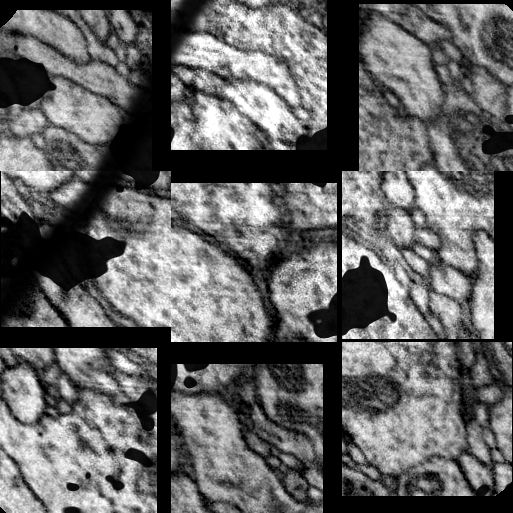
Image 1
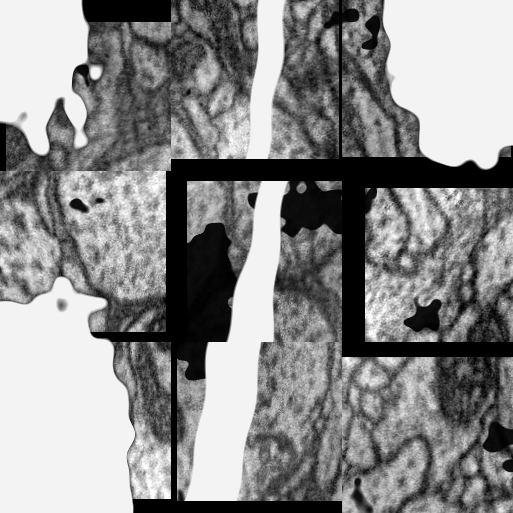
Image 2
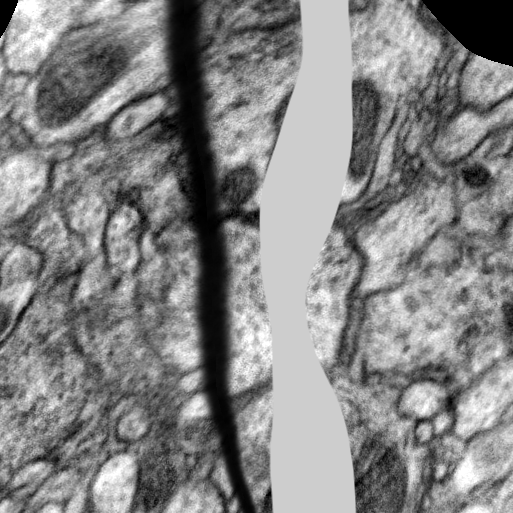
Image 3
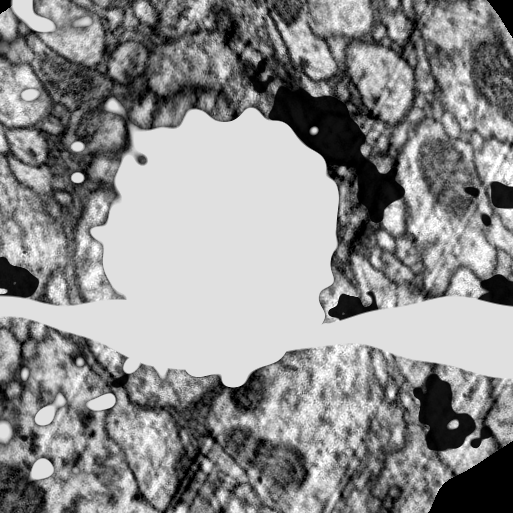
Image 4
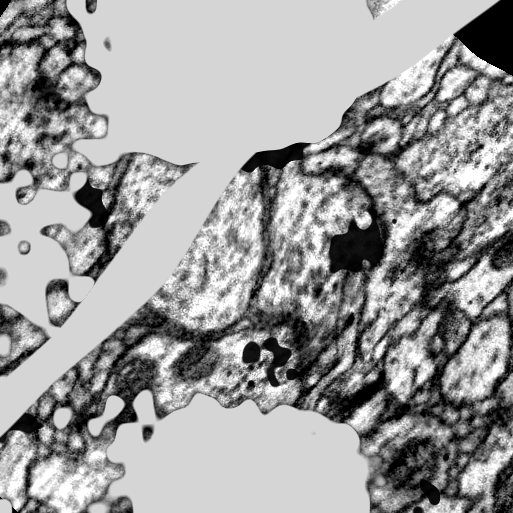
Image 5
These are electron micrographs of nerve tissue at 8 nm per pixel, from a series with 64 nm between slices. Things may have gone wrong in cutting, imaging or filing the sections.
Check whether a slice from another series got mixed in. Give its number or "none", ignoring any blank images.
none

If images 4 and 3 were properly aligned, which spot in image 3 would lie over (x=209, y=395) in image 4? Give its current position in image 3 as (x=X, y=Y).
(x=251, y=217)

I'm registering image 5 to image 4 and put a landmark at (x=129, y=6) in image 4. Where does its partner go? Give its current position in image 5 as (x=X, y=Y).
(x=439, y=117)

